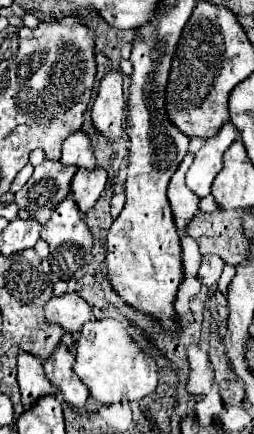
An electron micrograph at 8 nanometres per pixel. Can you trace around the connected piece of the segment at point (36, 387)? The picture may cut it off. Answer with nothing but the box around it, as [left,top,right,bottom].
[17,351,59,409]

